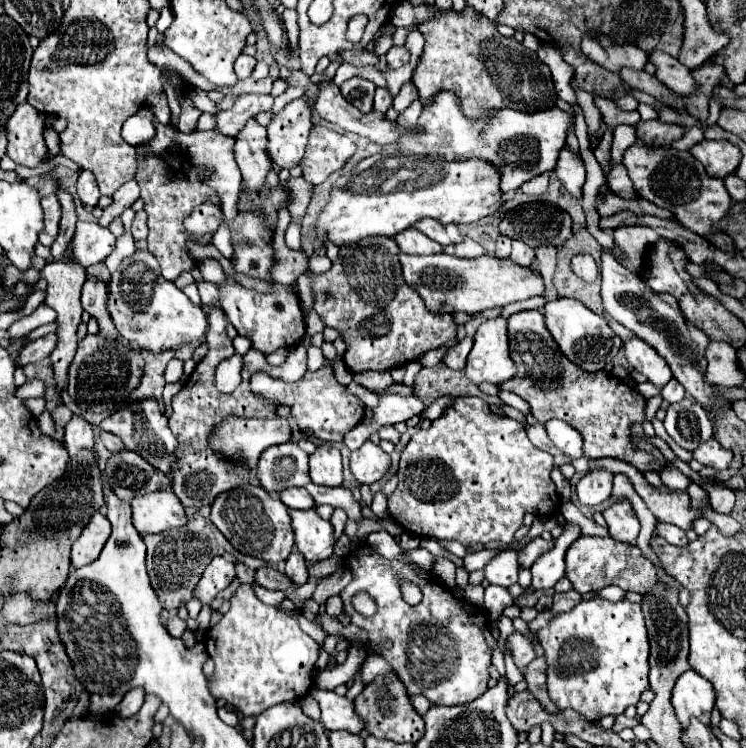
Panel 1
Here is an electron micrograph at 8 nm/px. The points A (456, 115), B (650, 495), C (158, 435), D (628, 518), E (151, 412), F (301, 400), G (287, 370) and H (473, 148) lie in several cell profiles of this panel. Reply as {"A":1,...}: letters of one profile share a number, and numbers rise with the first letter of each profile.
{"A":1,"B":2,"C":3,"D":4,"E":3,"F":5,"G":6,"H":1}

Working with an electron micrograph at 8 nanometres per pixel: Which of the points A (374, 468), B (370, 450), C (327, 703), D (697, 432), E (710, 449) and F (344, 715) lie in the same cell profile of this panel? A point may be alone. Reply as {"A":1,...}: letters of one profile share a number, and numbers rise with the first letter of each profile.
{"A":1,"B":1,"C":2,"D":3,"E":4,"F":2}

